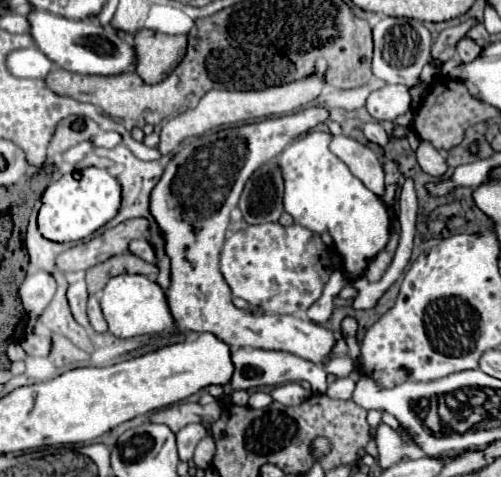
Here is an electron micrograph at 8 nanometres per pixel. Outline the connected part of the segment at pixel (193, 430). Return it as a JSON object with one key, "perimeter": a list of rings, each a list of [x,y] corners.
{"perimeter":[[[191,423],[187,427],[183,427],[177,433],[177,449],[179,449],[179,457],[181,461],[189,461],[193,457],[193,451],[197,447],[197,443],[205,437],[205,429],[199,423]]]}

